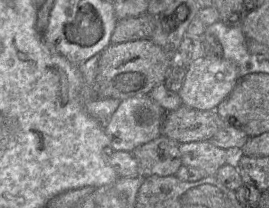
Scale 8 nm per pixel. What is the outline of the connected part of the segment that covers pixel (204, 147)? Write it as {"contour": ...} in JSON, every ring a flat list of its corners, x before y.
{"contour":[[211,141,180,143,179,150,183,165,202,170,208,176,214,176,219,168,236,155,217,147]]}

